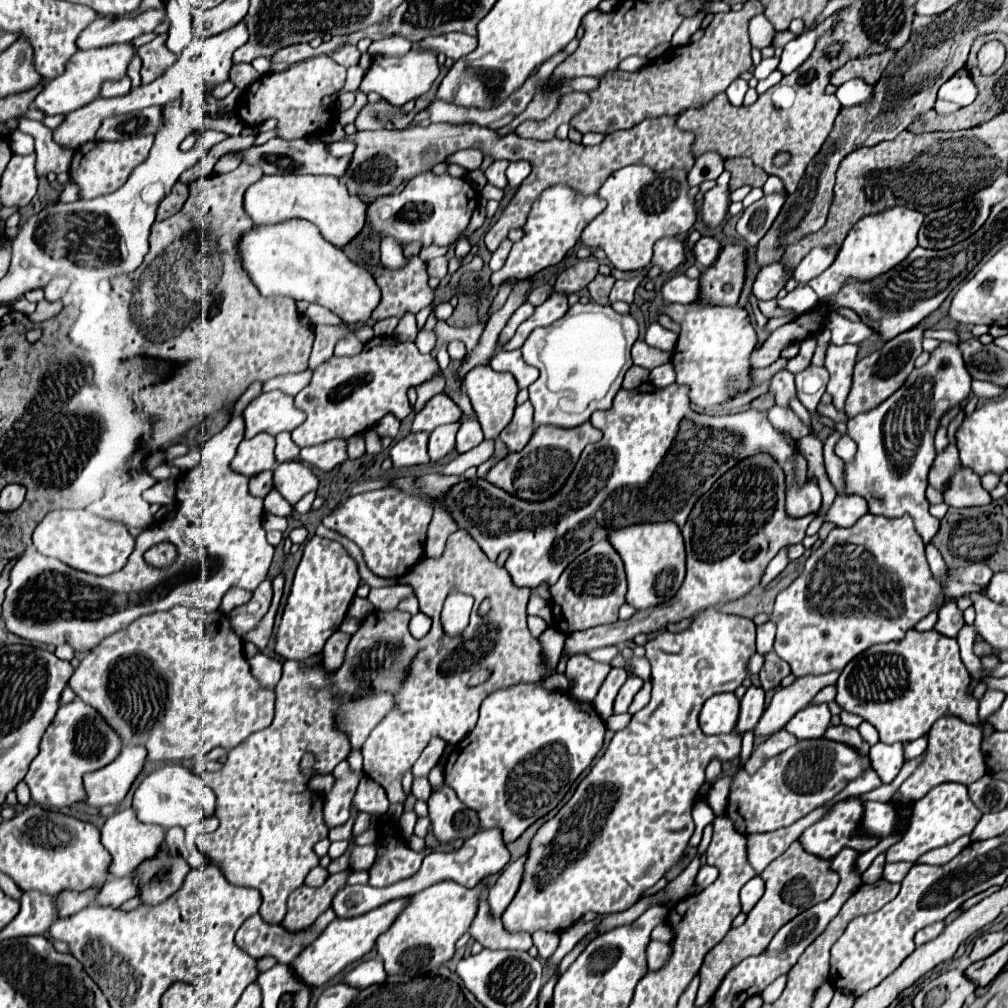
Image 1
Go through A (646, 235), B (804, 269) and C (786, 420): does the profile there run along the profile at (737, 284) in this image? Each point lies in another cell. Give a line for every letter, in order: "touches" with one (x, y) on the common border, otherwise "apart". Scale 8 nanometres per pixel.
A: apart
B: apart
C: apart

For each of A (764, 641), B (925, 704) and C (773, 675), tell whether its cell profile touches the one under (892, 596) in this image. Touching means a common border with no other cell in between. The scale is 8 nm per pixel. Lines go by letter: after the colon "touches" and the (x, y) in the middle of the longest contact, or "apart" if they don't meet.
A: touches (775, 632)
B: touches (874, 645)
C: touches (782, 659)

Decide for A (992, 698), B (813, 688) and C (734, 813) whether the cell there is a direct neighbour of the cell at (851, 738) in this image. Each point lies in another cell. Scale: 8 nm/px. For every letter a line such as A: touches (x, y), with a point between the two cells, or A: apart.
A: apart
B: apart
C: touches (844, 743)

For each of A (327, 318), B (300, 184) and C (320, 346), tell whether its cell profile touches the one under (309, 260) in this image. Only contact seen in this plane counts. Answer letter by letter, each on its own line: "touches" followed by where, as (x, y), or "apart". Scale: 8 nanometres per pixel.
A: touches (327, 309)
B: touches (307, 221)
C: touches (347, 324)

